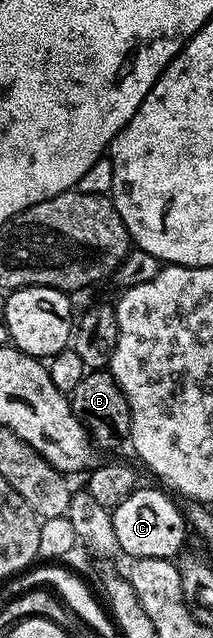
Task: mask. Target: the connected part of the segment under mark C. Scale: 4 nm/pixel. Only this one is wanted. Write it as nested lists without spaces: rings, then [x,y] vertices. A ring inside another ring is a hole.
[[[140,486],[117,508],[111,509],[114,534],[118,537],[118,546],[123,555],[132,556],[131,558],[136,560],[142,558],[172,560],[180,555],[185,547],[184,539],[190,536],[190,525],[182,508],[180,512],[179,506],[171,500],[173,497],[167,491],[164,492]]]

